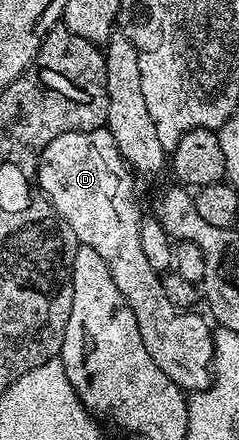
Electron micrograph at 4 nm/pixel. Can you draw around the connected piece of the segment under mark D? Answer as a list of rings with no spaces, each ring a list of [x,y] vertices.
[[[97,127],[93,131],[66,131],[49,141],[39,158],[37,187],[54,205],[55,212],[66,221],[69,229],[73,229],[80,245],[94,249],[101,261],[109,265],[109,273],[113,273],[113,285],[121,289],[121,297],[125,297],[129,309],[133,309],[133,317],[137,317],[137,329],[141,329],[141,341],[145,341],[145,350],[149,357],[153,357],[157,369],[161,369],[161,373],[165,373],[165,377],[183,388],[184,392],[203,391],[213,378],[215,337],[212,324],[206,318],[203,320],[198,310],[184,310],[169,301],[160,272],[149,265],[141,249],[141,212],[135,200],[135,183],[131,178],[133,172],[117,149],[117,141],[113,141],[106,127]]]

